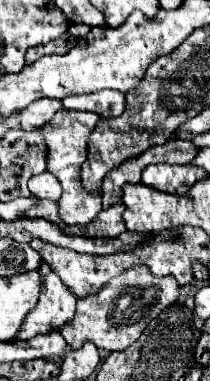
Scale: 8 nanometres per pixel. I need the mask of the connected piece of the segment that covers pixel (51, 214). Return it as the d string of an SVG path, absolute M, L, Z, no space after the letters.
M38 199L38 203L30 207L26 213L22 213L20 219L46 219L56 227L64 225L64 221L58 215L58 201L48 201L48 199Z

